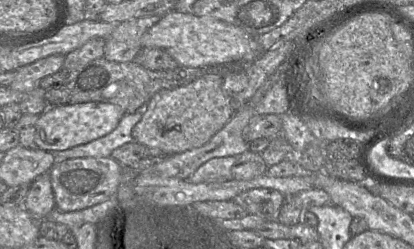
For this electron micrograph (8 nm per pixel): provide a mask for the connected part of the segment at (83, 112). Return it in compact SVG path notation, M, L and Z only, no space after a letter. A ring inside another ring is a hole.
M88 102L82 104L49 106L39 115L34 141L39 149L58 152L87 144L112 132L123 117L122 109L114 104Z

